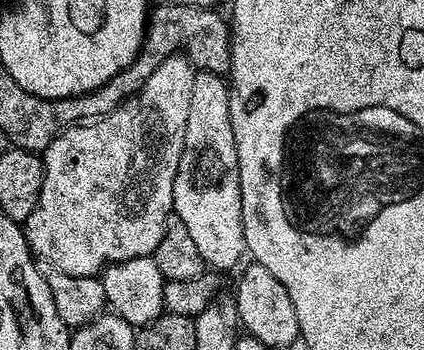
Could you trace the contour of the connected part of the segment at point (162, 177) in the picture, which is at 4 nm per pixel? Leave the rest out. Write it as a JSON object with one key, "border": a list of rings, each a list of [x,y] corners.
{"border":[[[181,53],[172,54],[142,86],[139,94],[132,95],[129,100],[122,103],[104,118],[87,121],[85,124],[75,124],[69,130],[62,131],[58,137],[52,140],[52,144],[41,155],[42,160],[42,187],[40,188],[40,200],[36,200],[36,208],[32,208],[32,216],[24,223],[26,242],[30,245],[31,254],[37,256],[43,263],[49,264],[53,269],[80,276],[92,278],[101,275],[102,271],[111,262],[123,262],[133,258],[148,258],[153,255],[155,248],[160,244],[160,236],[164,236],[166,222],[174,209],[174,197],[172,188],[176,180],[176,172],[180,164],[180,156],[184,152],[184,128],[188,128],[188,104],[192,104],[192,80],[196,73],[196,67],[189,57]]]}

